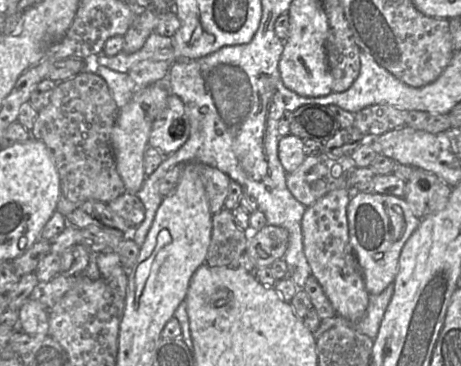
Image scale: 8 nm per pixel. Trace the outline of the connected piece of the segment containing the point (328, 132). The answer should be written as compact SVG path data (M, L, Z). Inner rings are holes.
M306 104L292 112L290 134L301 140L313 140L325 144L340 129L336 117L327 105Z

